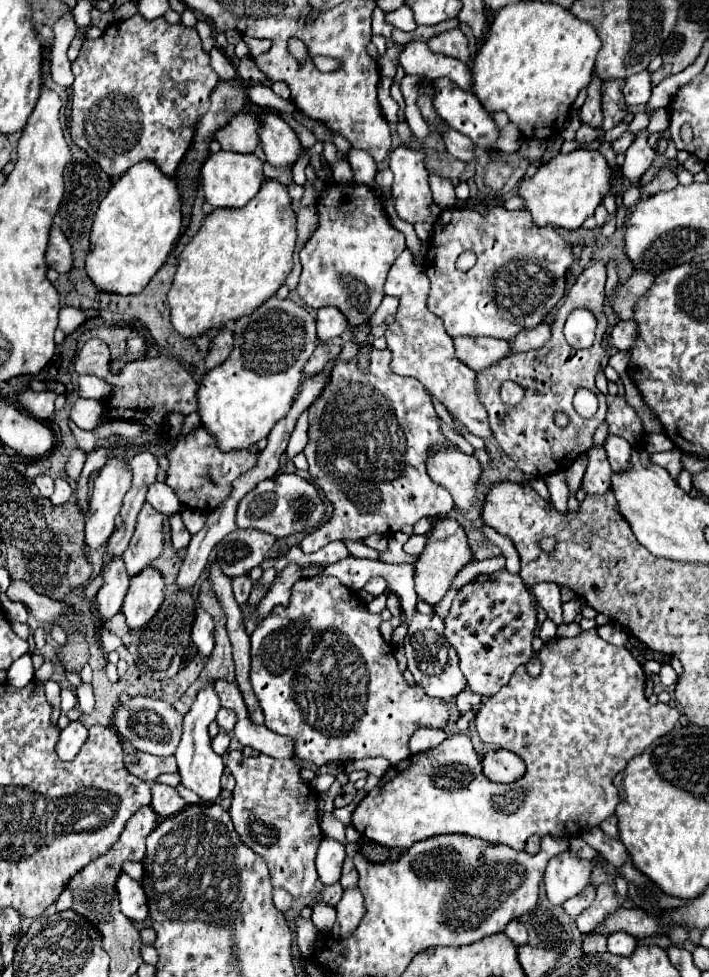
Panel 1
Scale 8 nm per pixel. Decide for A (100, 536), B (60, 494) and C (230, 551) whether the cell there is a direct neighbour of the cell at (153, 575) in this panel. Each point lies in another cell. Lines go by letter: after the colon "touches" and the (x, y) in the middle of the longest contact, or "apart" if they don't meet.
A: apart
B: apart
C: apart

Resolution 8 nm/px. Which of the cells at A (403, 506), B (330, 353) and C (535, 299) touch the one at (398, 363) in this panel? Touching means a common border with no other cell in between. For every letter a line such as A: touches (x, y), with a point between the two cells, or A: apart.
A: touches (406, 376)
B: apart
C: touches (431, 310)

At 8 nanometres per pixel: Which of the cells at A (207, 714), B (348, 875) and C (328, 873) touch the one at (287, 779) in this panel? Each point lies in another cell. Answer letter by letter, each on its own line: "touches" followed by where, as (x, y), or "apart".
A: touches (223, 762)
B: apart
C: touches (315, 858)

